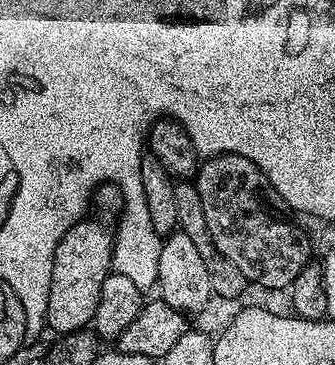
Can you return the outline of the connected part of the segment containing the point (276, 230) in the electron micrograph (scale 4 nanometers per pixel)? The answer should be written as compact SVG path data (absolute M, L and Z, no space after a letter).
M214 155L198 166L195 182L199 201L203 201L207 233L211 233L211 241L223 258L236 265L250 284L292 287L295 277L311 261L309 239L285 219L286 208L274 195L265 174L247 157Z

